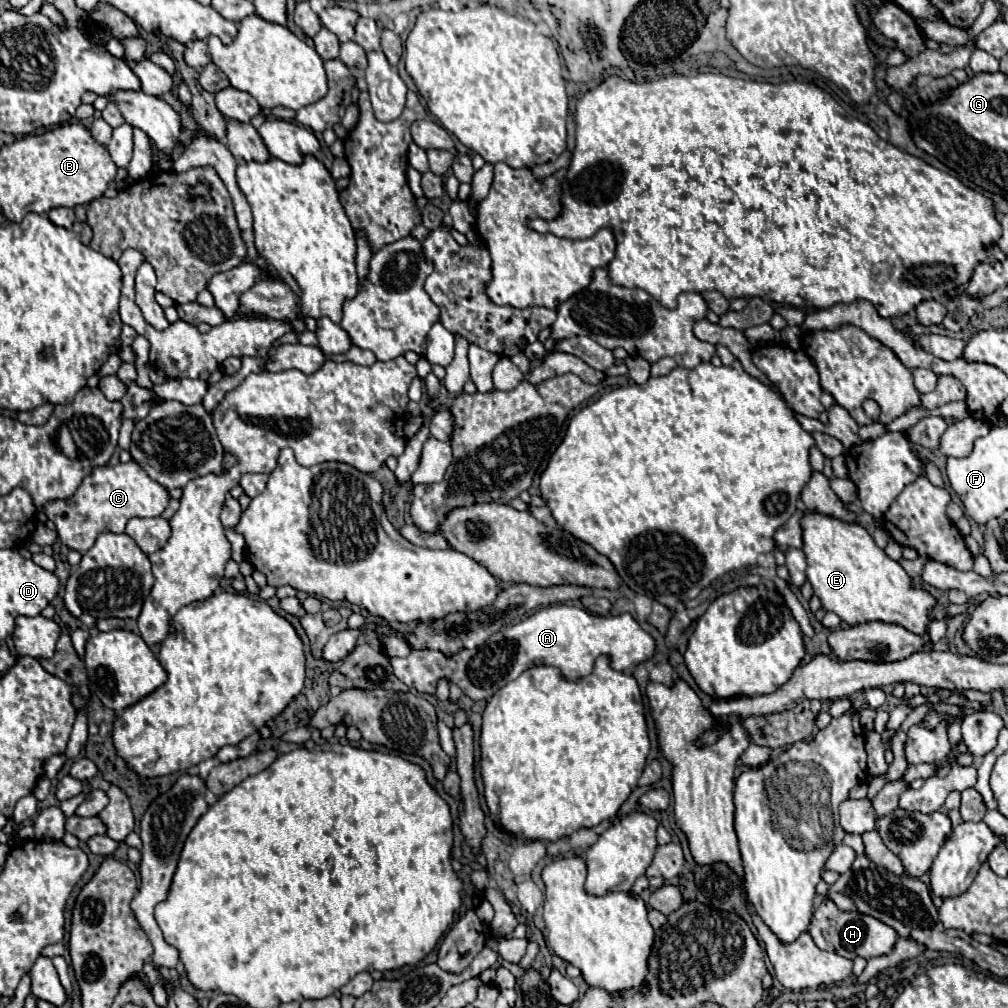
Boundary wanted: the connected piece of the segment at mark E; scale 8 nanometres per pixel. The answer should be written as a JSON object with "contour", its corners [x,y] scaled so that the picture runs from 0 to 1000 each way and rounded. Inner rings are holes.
{"contour":[[[800,506],[794,514],[796,522],[796,536],[798,536],[798,550],[802,556],[802,577],[808,583],[808,589],[813,593],[817,605],[823,605],[831,609],[839,619],[857,619],[865,615],[875,615],[875,617],[887,617],[897,623],[901,623],[907,629],[915,629],[919,621],[927,615],[927,593],[919,585],[911,585],[903,579],[903,573],[899,565],[883,556],[875,544],[871,544],[865,536],[865,532],[851,520],[831,516],[827,512],[819,512],[808,506]]]}

